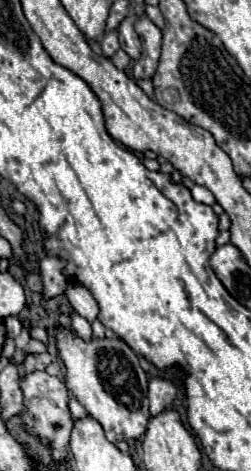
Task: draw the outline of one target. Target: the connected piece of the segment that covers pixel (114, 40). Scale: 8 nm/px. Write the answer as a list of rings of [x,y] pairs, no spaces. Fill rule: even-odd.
[[[108,31],[104,35],[104,39],[100,41],[100,47],[104,51],[106,57],[112,57],[118,49],[120,49],[120,43],[118,43],[118,31]]]

